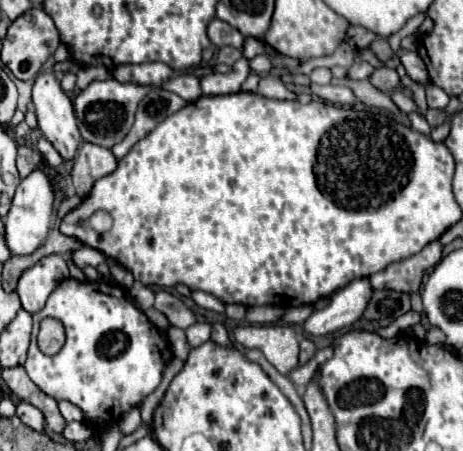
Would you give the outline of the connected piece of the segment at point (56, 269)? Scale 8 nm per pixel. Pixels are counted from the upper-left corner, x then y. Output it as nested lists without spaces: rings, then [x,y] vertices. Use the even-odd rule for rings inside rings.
[[[59,254],[45,256],[35,266],[27,268],[17,284],[17,294],[21,298],[23,308],[29,314],[39,312],[45,306],[49,294],[57,288],[59,280],[65,278],[69,278],[69,268],[63,256]]]

